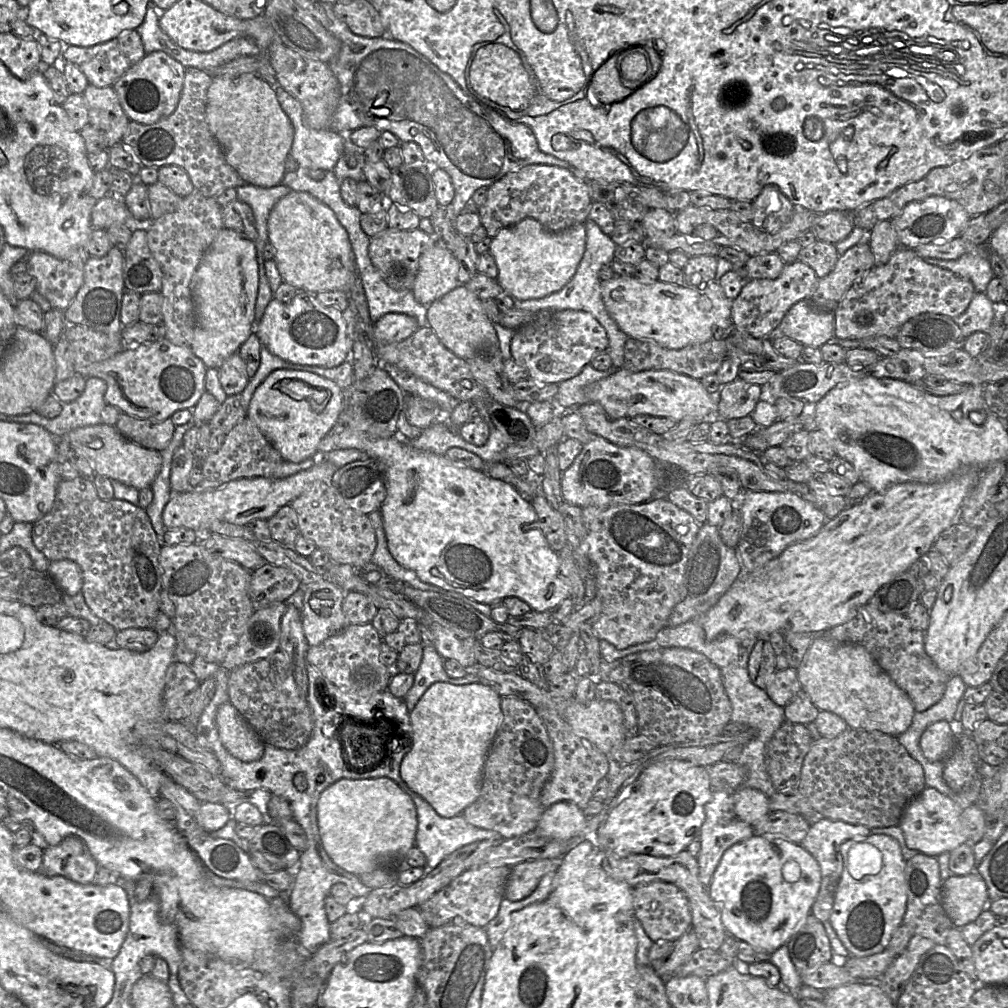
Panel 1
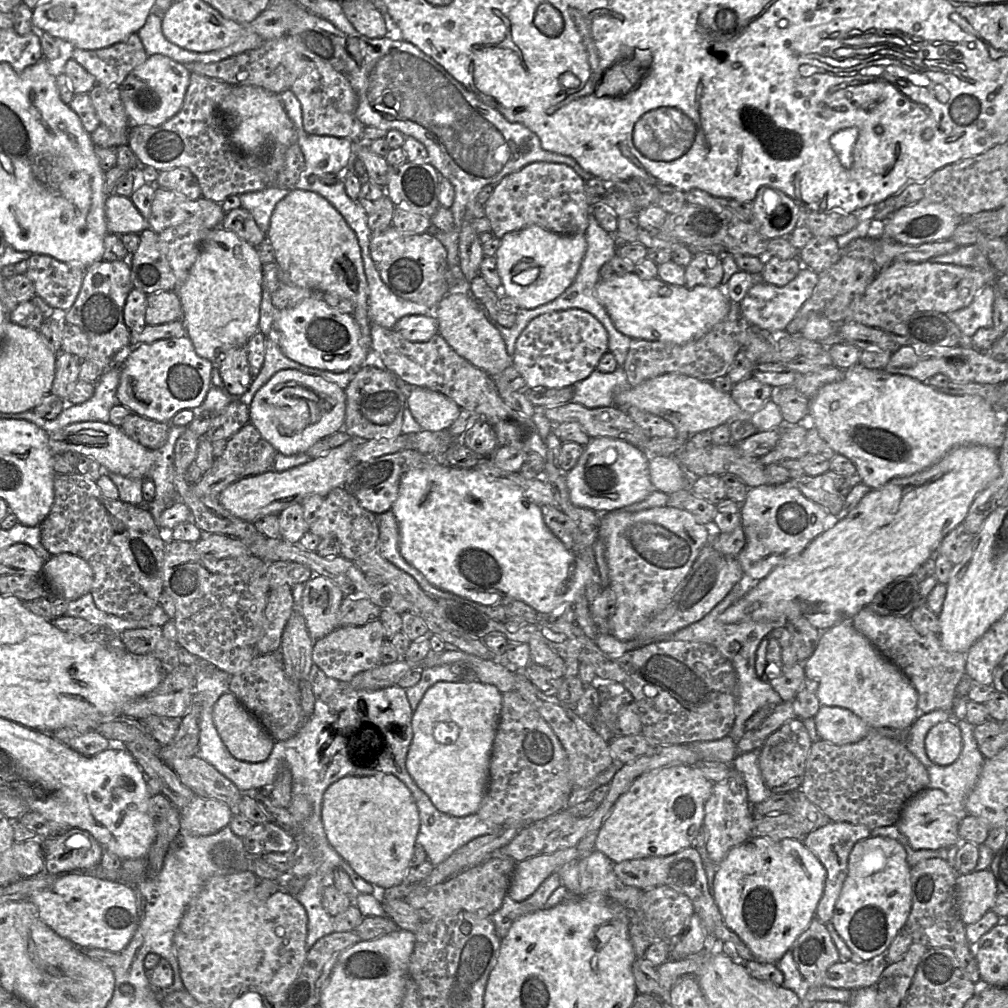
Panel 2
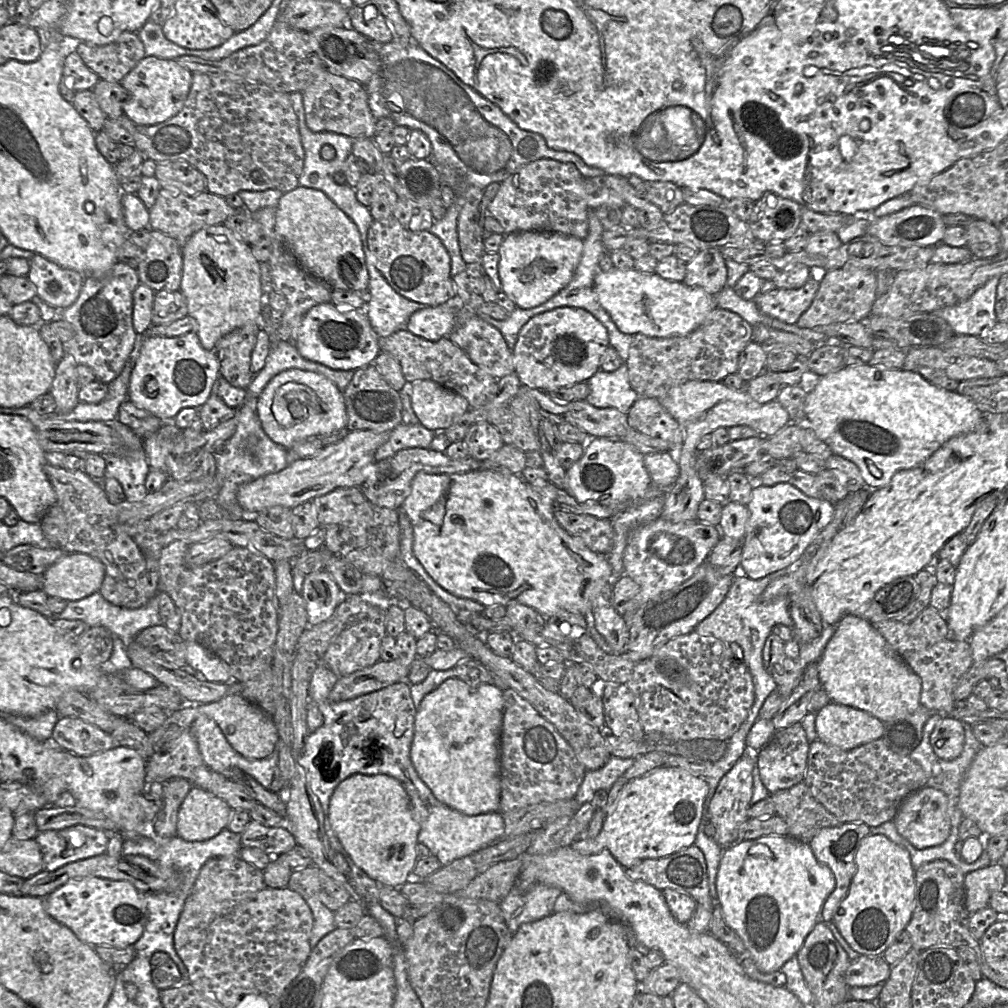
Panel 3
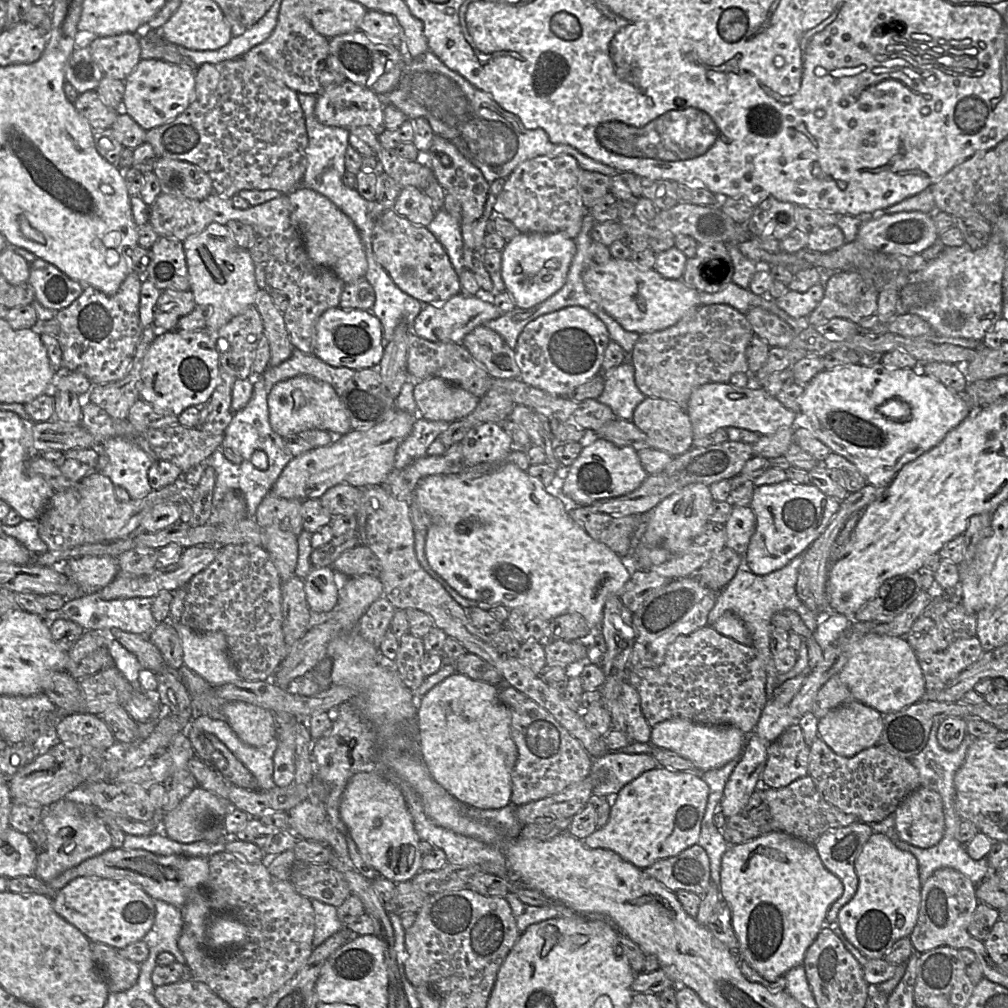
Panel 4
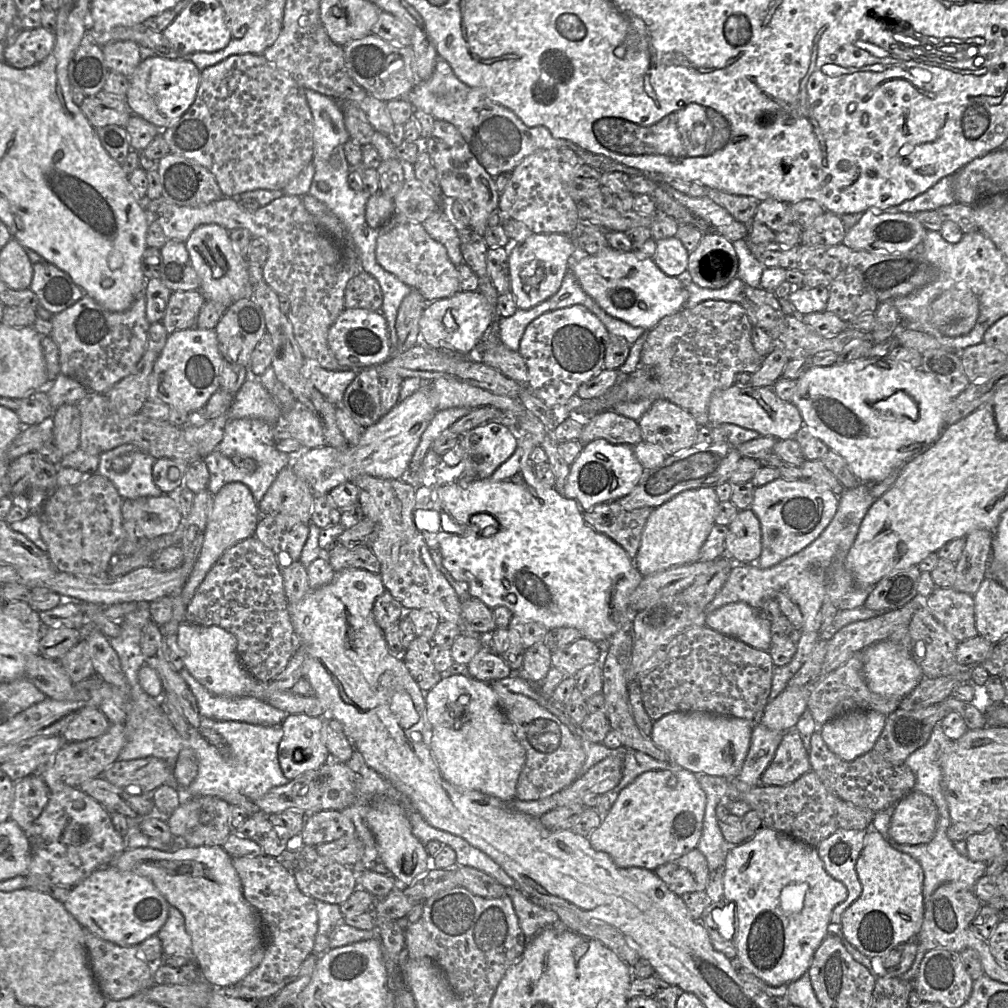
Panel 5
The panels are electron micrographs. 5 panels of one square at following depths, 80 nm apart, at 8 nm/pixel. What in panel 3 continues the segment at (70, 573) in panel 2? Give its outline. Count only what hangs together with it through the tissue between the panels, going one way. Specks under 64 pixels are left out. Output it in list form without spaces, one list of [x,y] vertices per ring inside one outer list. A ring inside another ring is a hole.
[[[66,553],[50,565],[42,577],[41,590],[48,597],[75,601],[99,591],[105,577],[105,565],[88,554]]]

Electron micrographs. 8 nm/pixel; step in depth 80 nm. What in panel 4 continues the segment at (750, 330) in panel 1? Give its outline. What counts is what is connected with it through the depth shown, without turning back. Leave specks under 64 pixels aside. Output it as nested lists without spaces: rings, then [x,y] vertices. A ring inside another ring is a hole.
[[[824,278],[820,283],[815,284],[809,288],[806,292],[798,292],[794,290],[788,290],[781,297],[773,299],[776,305],[785,311],[789,316],[794,319],[805,319],[821,302],[825,293]]]

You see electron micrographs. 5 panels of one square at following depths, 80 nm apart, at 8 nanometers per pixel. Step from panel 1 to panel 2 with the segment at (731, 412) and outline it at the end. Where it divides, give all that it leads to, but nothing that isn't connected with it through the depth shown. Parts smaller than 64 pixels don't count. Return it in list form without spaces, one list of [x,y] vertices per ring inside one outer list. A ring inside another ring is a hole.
[[[751,376],[735,384],[730,395],[743,411],[755,413],[772,398],[773,387]]]

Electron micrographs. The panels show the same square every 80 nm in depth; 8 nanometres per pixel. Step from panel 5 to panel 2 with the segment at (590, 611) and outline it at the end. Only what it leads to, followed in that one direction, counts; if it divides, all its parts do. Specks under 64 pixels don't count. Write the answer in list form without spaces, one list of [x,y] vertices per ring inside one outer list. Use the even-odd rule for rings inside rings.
[[[445,463],[429,465],[423,468],[414,468],[407,471],[400,480],[398,497],[390,509],[398,523],[399,552],[413,567],[418,569],[427,581],[445,591],[461,597],[471,599],[483,605],[494,605],[505,599],[515,599],[525,602],[538,613],[549,614],[554,609],[573,604],[578,596],[585,593],[589,580],[592,578],[592,569],[577,557],[564,543],[556,537],[546,525],[541,506],[530,501],[513,482],[503,482],[492,479],[470,468],[449,466]]]

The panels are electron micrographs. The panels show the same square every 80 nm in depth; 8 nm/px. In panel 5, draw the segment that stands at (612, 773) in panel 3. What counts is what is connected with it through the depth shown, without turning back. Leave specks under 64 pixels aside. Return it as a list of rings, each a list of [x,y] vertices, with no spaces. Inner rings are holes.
[[[628,750],[623,755],[623,774],[619,784],[611,790],[613,794],[618,794],[620,791],[633,782],[639,775],[651,770],[671,770],[672,762],[659,761],[650,755],[639,752],[637,750]]]

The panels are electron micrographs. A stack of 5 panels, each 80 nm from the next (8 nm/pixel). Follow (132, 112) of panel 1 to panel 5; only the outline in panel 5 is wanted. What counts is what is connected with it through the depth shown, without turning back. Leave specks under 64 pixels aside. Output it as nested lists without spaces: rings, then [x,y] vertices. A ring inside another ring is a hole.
[[[154,56],[140,62],[129,78],[125,99],[132,114],[161,129],[173,125],[193,104],[200,84],[201,71],[189,60]]]

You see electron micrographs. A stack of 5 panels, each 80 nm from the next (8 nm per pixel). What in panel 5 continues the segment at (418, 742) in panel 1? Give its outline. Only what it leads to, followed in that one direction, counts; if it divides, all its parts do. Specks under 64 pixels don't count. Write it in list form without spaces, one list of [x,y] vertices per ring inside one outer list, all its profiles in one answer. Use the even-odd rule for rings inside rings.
[[[453,674],[442,678],[425,692],[426,720],[431,728],[429,748],[443,778],[455,787],[476,790],[504,802],[515,798],[519,774],[525,763],[525,750],[514,733],[514,727],[499,706],[492,685],[472,676]]]

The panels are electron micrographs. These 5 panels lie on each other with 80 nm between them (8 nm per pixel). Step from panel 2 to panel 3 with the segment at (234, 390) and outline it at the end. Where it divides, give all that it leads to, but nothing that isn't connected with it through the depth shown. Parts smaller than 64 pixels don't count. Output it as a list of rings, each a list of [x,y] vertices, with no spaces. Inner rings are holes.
[[[257,322],[248,323],[224,335],[216,345],[220,377],[233,387],[246,389],[254,377],[251,353],[259,330]]]

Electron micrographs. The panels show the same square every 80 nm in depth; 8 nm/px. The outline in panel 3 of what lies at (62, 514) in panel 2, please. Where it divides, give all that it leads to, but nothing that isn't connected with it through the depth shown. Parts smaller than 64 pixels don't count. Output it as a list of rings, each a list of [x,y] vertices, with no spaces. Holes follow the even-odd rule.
[[[44,466],[56,493],[56,502],[66,515],[66,526],[61,530],[61,546],[66,553],[79,552],[99,559],[105,565],[105,577],[99,593],[108,602],[129,609],[140,608],[158,592],[159,558],[163,548],[160,533],[151,528],[149,520],[133,525],[118,524],[113,519],[110,503],[101,480],[95,480],[82,470],[69,471]]]

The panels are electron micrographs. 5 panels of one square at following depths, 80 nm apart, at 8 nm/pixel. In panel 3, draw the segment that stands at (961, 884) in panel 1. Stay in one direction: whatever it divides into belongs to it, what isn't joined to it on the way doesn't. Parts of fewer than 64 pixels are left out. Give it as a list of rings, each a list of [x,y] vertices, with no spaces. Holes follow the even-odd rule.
[[[999,862],[965,875],[965,907],[973,914],[987,906],[992,894],[1006,884],[1006,874]]]

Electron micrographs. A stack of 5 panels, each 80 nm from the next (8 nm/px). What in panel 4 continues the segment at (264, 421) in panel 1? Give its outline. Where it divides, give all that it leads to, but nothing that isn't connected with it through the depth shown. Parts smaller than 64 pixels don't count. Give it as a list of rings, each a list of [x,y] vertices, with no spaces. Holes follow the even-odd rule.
[[[299,375],[275,383],[267,395],[269,423],[272,430],[285,438],[309,429],[327,431],[342,436],[352,430],[341,397],[333,387],[308,375]]]

